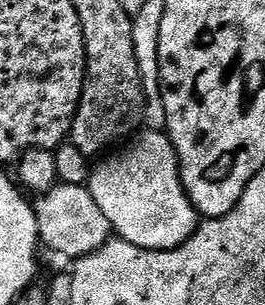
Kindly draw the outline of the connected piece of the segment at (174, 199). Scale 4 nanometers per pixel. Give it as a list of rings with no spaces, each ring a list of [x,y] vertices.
[[[145,129],[112,153],[93,165],[87,187],[113,231],[125,242],[147,250],[181,246],[196,231],[198,215],[184,190],[180,161],[167,133]]]

